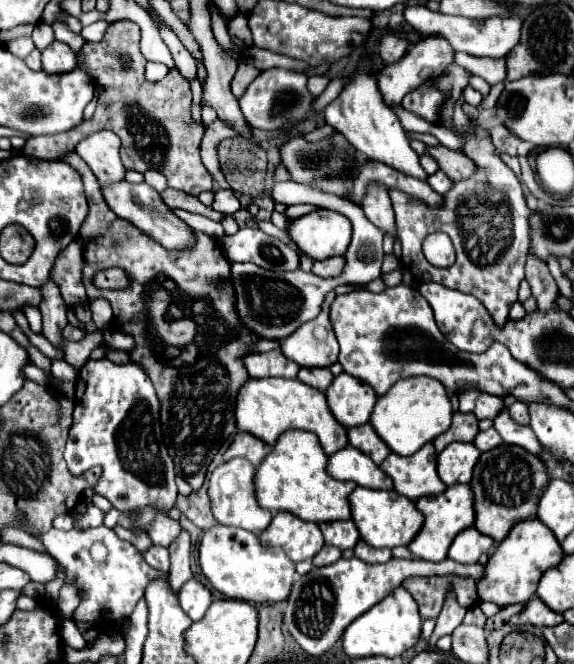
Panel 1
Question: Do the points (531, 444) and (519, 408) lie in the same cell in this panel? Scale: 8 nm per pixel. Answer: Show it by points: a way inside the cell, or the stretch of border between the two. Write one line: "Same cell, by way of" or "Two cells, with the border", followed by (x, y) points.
Two cells, with the border (508, 408), (508, 414), (510, 415), (511, 419), (514, 419), (517, 423), (520, 423), (521, 425), (529, 424)

